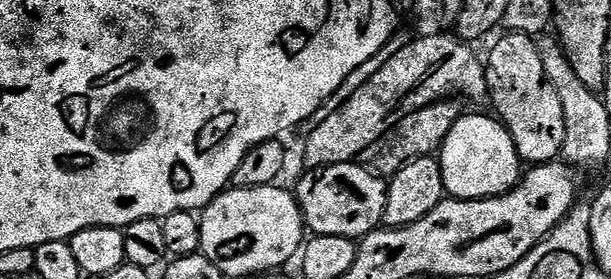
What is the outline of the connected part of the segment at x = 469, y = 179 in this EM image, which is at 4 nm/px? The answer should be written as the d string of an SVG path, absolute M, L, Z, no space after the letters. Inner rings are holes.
M462 115L458 123L450 127L450 135L446 135L438 160L444 180L444 192L457 201L481 201L487 197L500 197L519 185L522 176L522 162L514 147L514 139L510 139L508 128L492 115Z

